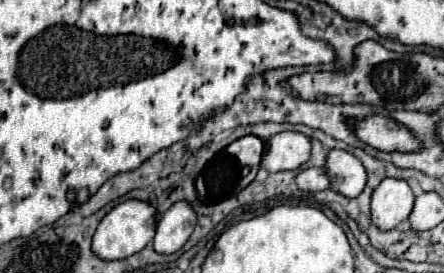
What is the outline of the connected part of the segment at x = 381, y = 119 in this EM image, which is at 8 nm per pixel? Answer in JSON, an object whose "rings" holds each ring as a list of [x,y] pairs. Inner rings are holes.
{"rings":[[[370,116],[354,124],[356,134],[368,146],[382,152],[418,152],[422,150],[420,140],[404,124],[388,116]]]}

